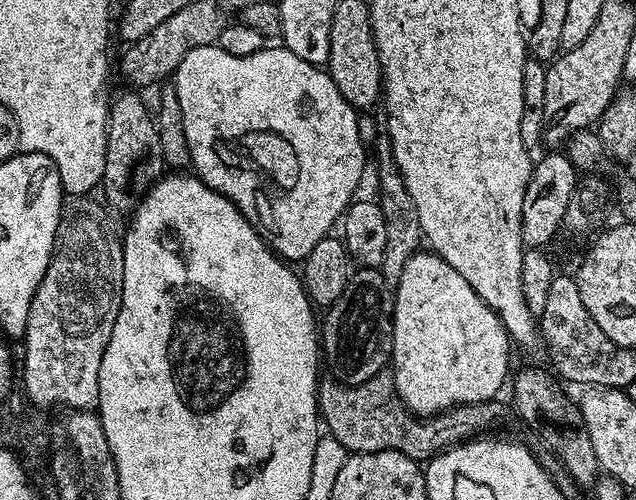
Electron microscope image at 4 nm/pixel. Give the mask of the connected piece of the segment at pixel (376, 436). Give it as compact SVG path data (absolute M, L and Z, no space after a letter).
M390 370L377 372L368 382L359 384L339 384L333 378L323 379L318 386L318 410L321 423L325 431L340 446L346 448L347 453L356 452L379 452L380 450L396 450L408 458L419 462L429 462L440 452L448 448L454 448L458 444L465 444L467 440L481 437L483 434L490 434L493 428L498 428L506 420L506 408L501 404L501 399L495 398L485 400L479 404L461 404L455 408L449 408L446 412L440 412L436 416L425 418L415 416L410 407L400 398L396 390L394 373Z

